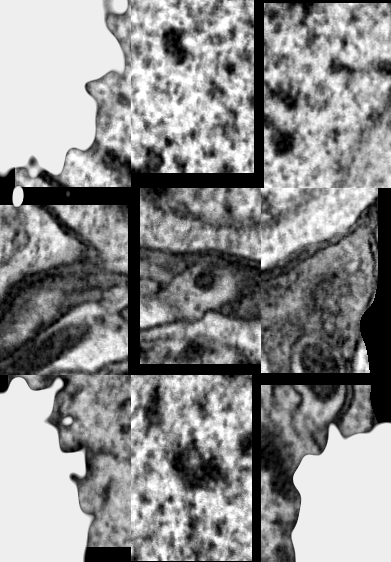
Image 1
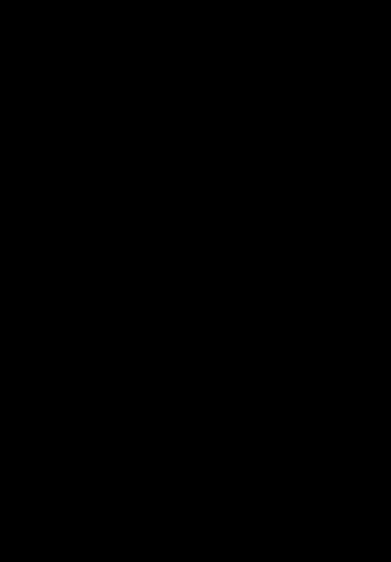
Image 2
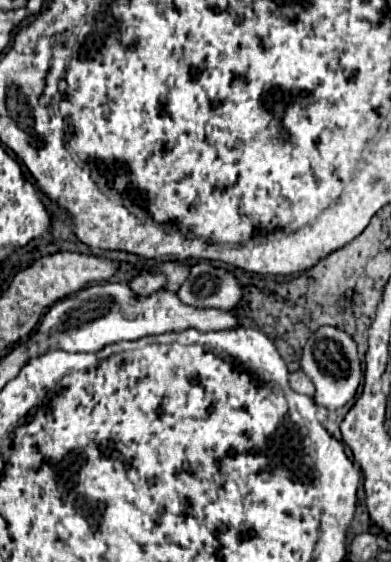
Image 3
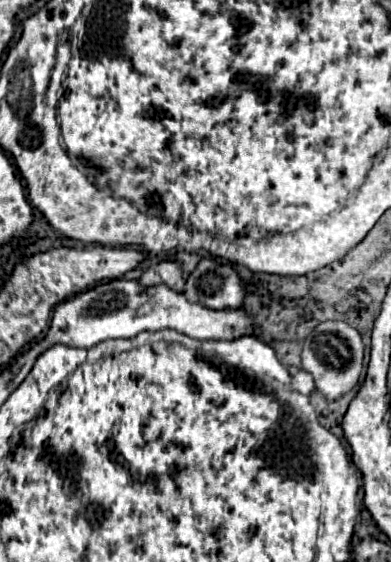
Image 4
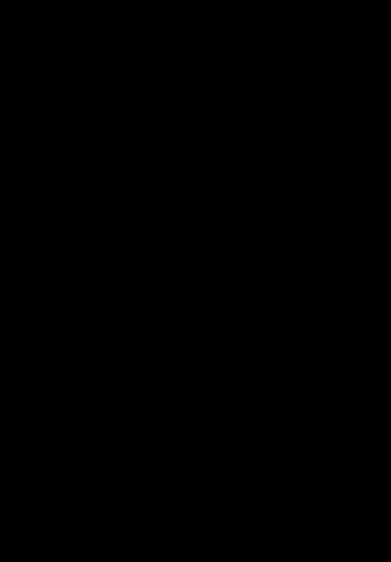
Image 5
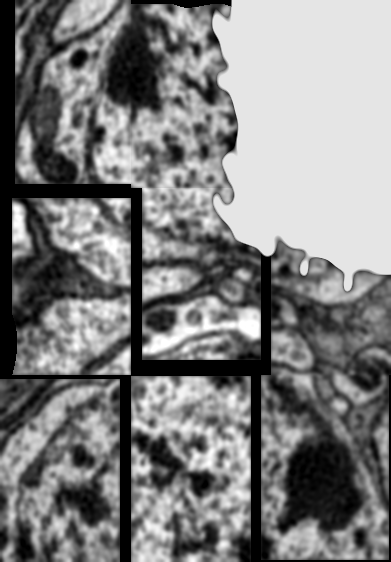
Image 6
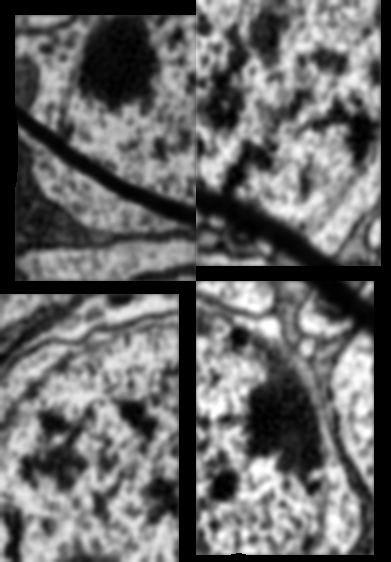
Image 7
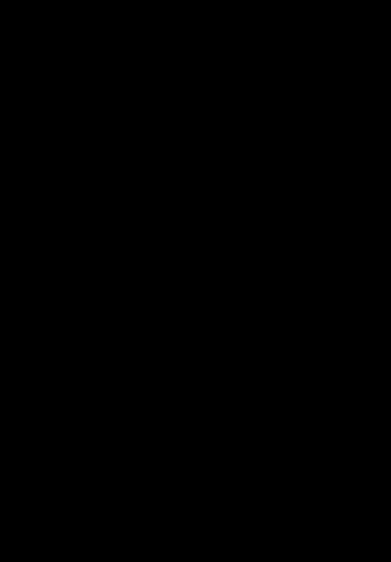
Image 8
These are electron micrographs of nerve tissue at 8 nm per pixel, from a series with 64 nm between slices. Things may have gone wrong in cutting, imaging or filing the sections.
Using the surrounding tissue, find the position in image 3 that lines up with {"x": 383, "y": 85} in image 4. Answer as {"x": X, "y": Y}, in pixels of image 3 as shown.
{"x": 375, "y": 81}

